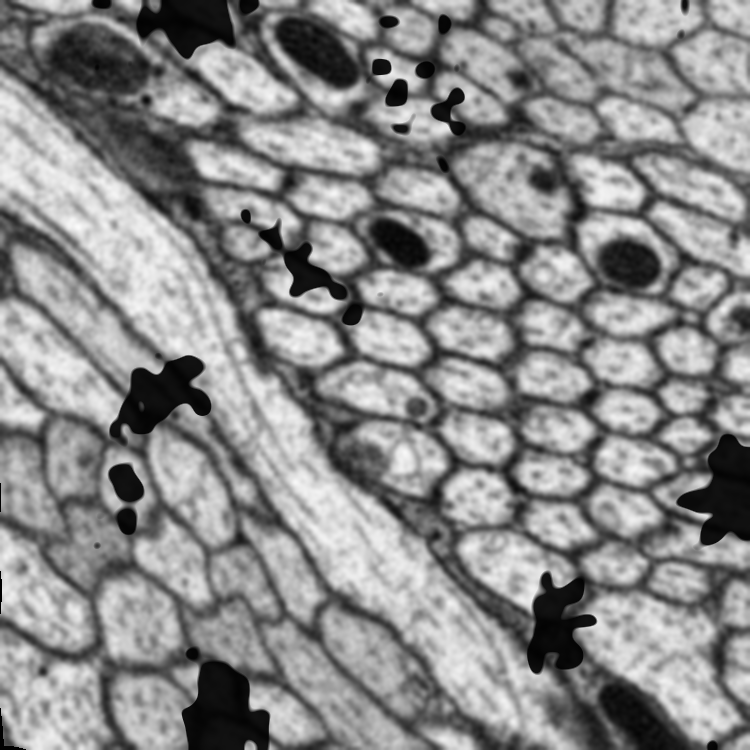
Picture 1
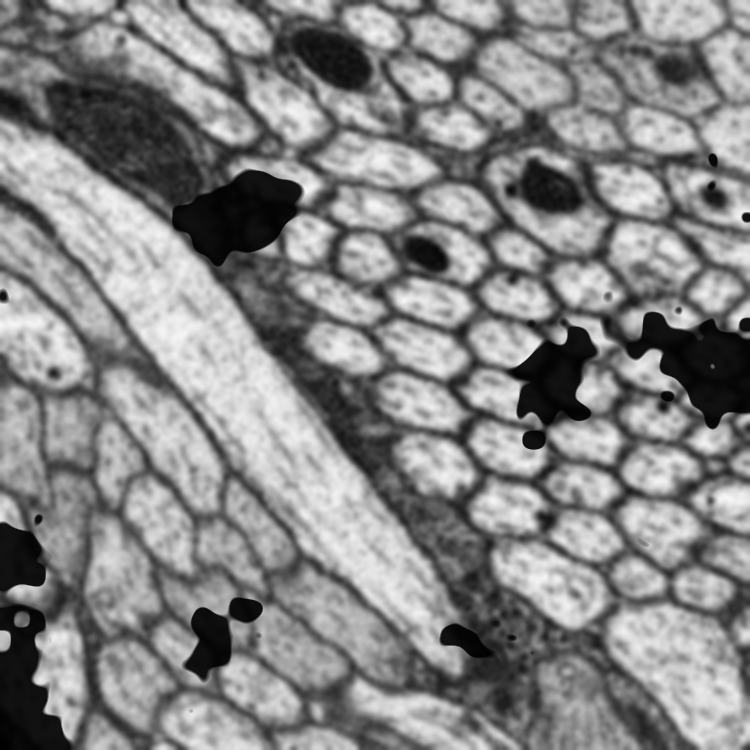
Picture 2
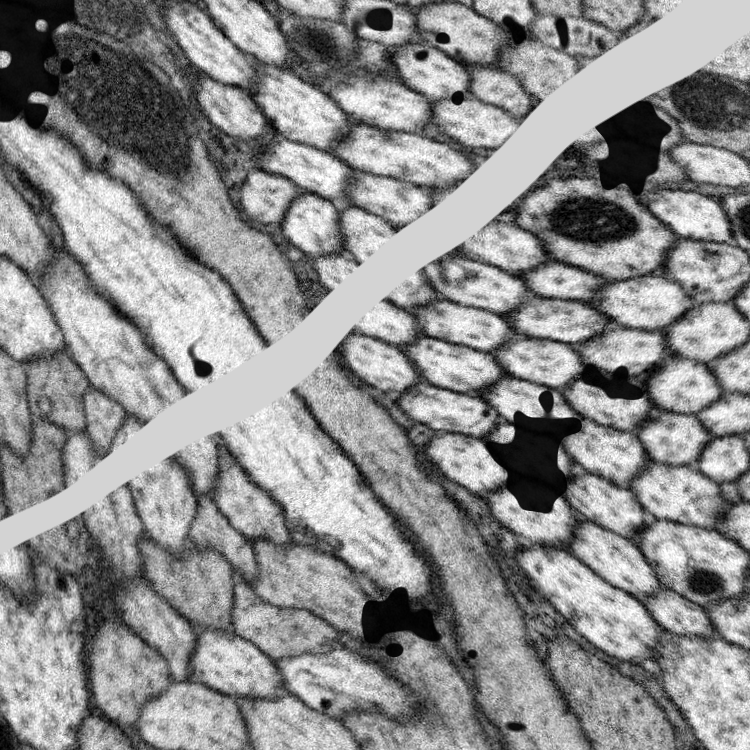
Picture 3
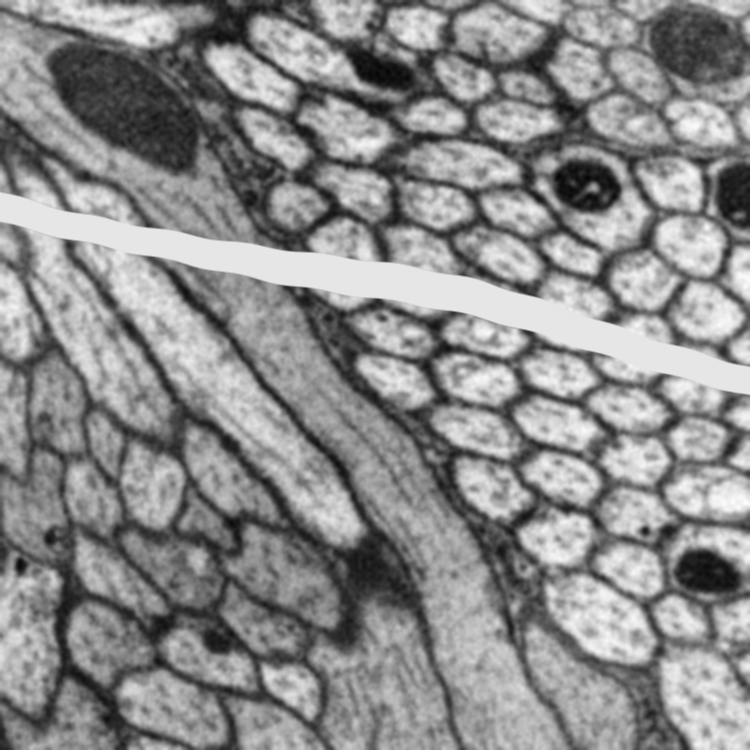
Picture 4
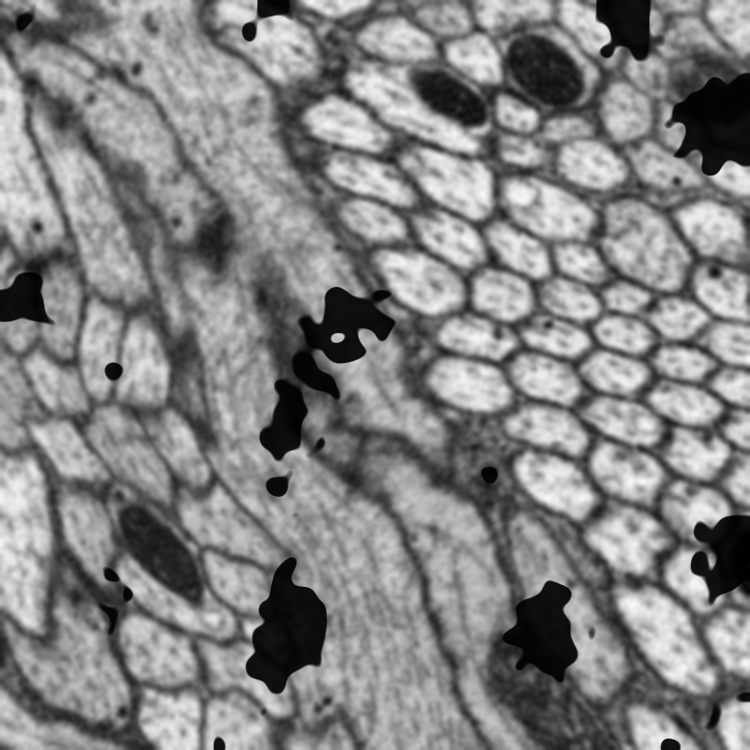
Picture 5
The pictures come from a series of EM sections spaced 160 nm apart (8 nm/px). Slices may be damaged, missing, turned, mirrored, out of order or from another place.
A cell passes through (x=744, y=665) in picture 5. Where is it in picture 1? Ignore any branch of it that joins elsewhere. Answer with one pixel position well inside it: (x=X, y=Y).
(x=617, y=565)

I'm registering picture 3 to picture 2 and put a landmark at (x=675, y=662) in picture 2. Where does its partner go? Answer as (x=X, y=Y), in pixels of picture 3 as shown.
(x=705, y=689)

